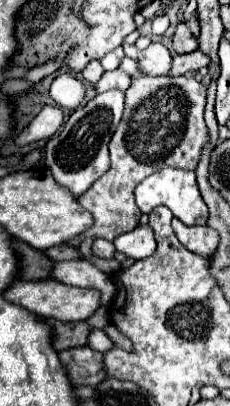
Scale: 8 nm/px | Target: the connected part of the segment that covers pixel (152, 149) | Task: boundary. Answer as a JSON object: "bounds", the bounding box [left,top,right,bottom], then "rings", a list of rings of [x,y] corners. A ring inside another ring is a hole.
{"bounds":[65,56,207,248],"rings":[[[129,56],[121,60],[119,68],[133,78],[131,86],[127,88],[125,114],[109,142],[109,170],[101,178],[97,178],[83,196],[77,198],[79,204],[87,212],[91,212],[93,224],[77,238],[65,242],[73,248],[77,248],[85,238],[113,240],[115,236],[133,230],[141,218],[133,194],[137,184],[165,166],[195,170],[201,148],[207,142],[207,126],[203,122],[205,88],[201,86],[201,82],[185,76],[143,76],[137,72],[137,62]]]}

